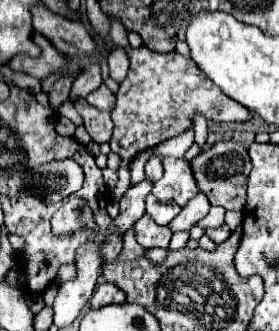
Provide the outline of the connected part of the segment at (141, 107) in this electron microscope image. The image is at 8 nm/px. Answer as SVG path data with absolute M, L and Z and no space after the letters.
M108 17L110 21L110 39L116 47L122 47L130 57L128 77L120 83L120 91L116 93L116 107L112 111L114 135L110 139L110 147L114 153L122 157L122 165L118 169L118 183L114 187L114 195L120 199L128 187L128 161L134 159L140 151L148 147L156 147L162 141L176 137L178 133L192 127L194 111L200 111L206 119L214 121L246 121L250 113L246 107L224 95L204 73L200 73L198 65L192 59L182 57L180 53L154 53L148 47L130 49L126 39L126 29L120 19Z

